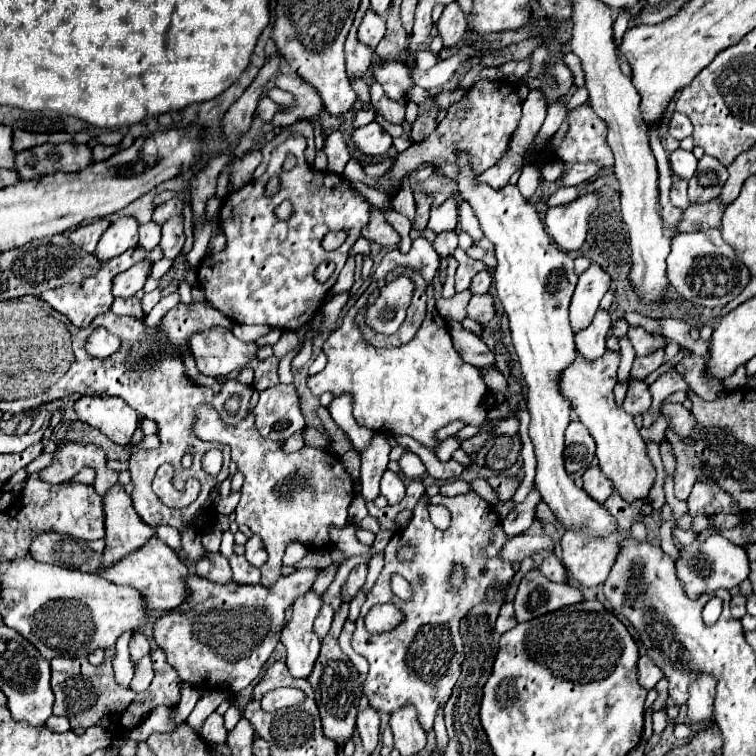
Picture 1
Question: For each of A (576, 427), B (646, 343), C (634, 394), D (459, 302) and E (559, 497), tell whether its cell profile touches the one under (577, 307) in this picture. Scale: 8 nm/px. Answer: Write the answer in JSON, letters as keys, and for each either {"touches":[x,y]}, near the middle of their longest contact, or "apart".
{"A":"apart","B":"apart","C":"apart","D":"apart","E":{"touches":[569,306]}}

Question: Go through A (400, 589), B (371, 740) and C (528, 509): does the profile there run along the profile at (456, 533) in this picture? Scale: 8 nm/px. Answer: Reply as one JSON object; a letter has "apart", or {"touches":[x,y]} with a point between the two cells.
{"A":{"touches":[408,582]},"B":{"touches":[375,708]},"C":{"touches":[503,530]}}

